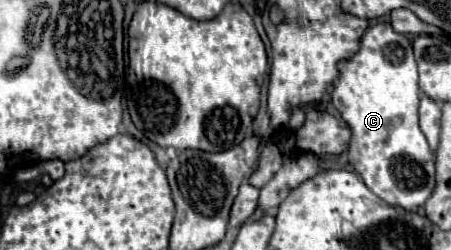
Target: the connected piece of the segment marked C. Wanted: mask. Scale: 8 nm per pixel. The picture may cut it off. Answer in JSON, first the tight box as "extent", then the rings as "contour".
{"extent":[333,22,435,212],"contour":[[[389,22],[373,24],[363,34],[357,54],[347,62],[339,62],[339,70],[341,76],[333,90],[333,104],[351,128],[349,164],[361,174],[367,188],[387,204],[413,212],[423,208],[435,190],[435,154],[419,128],[417,64],[413,58],[411,42],[403,34],[397,34]]]}

